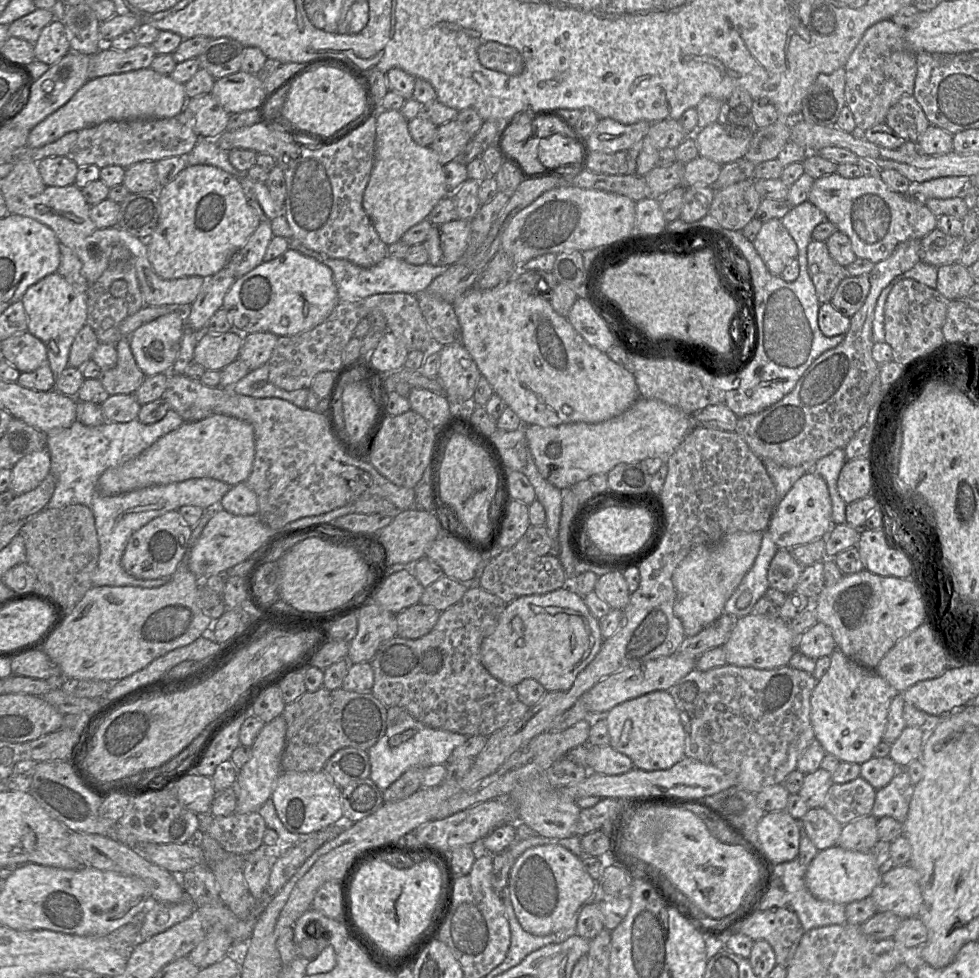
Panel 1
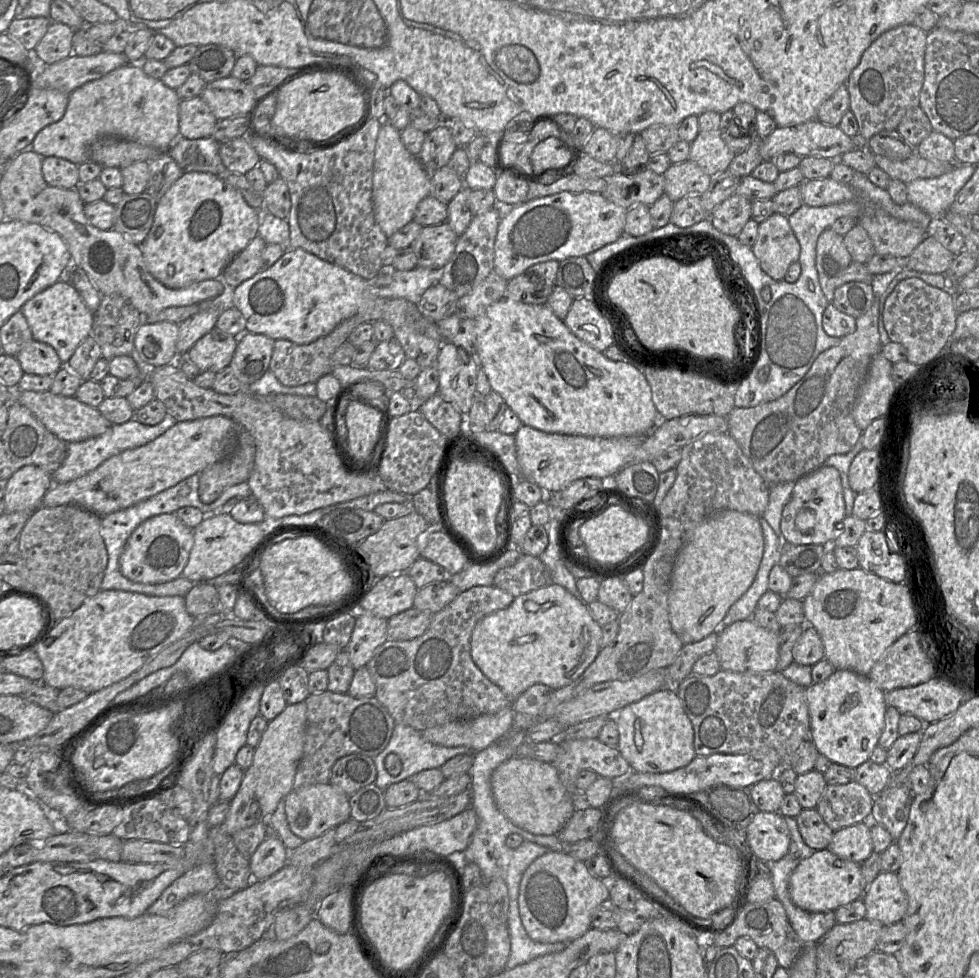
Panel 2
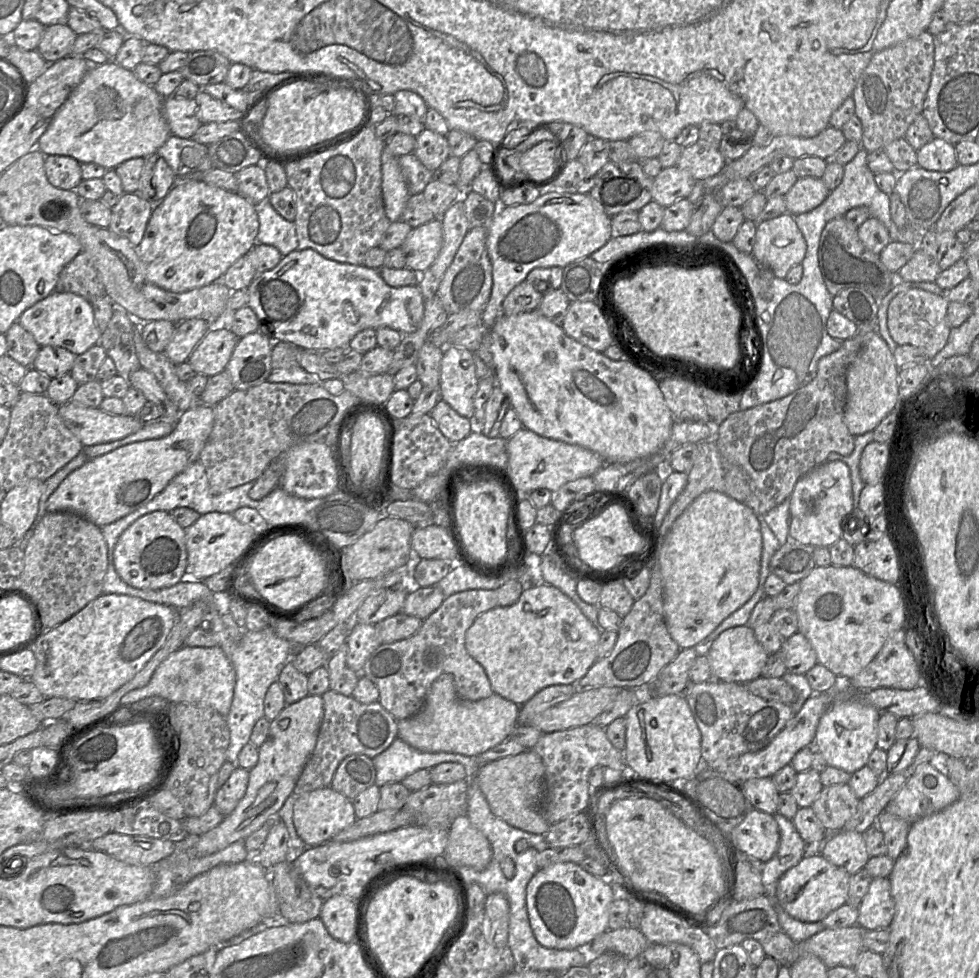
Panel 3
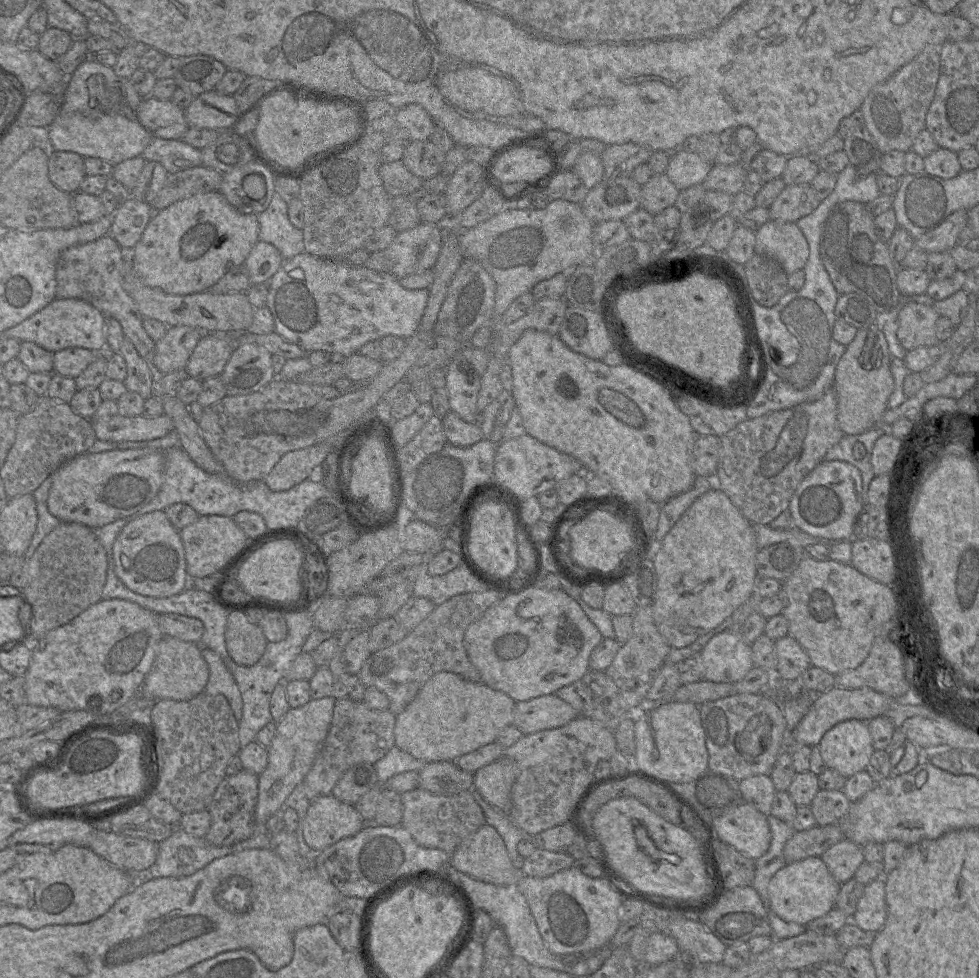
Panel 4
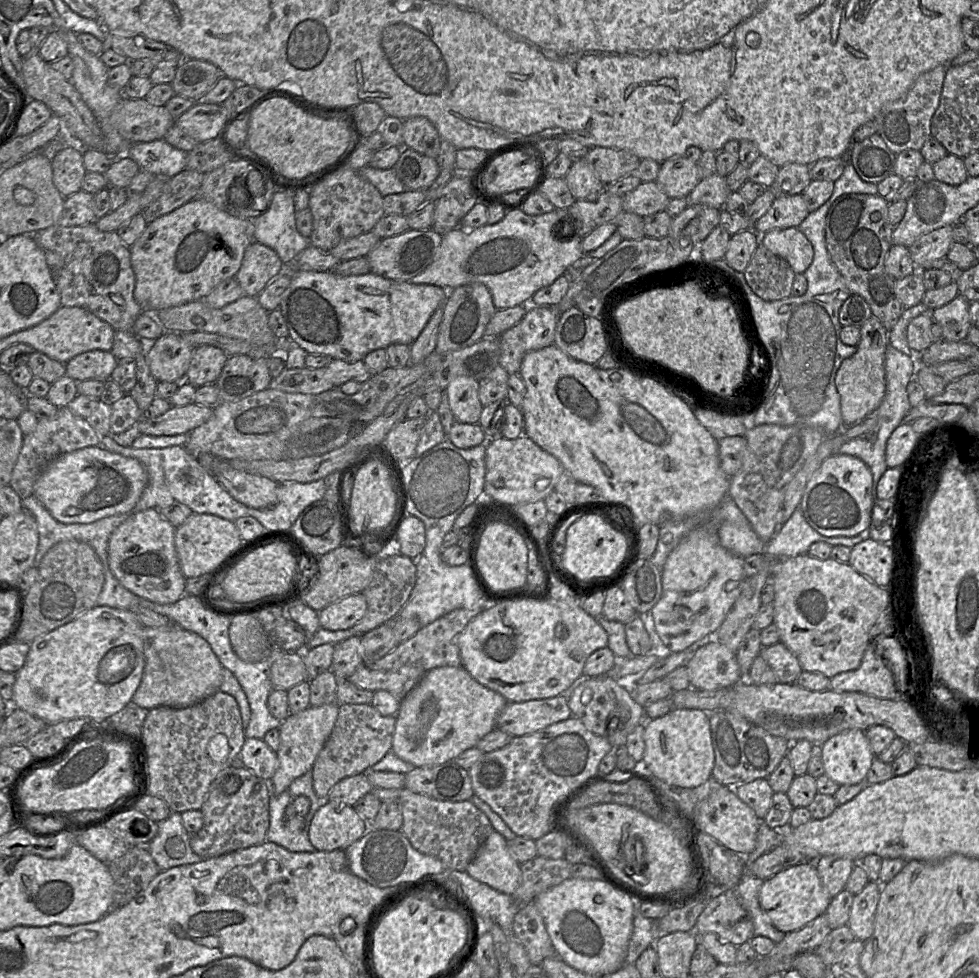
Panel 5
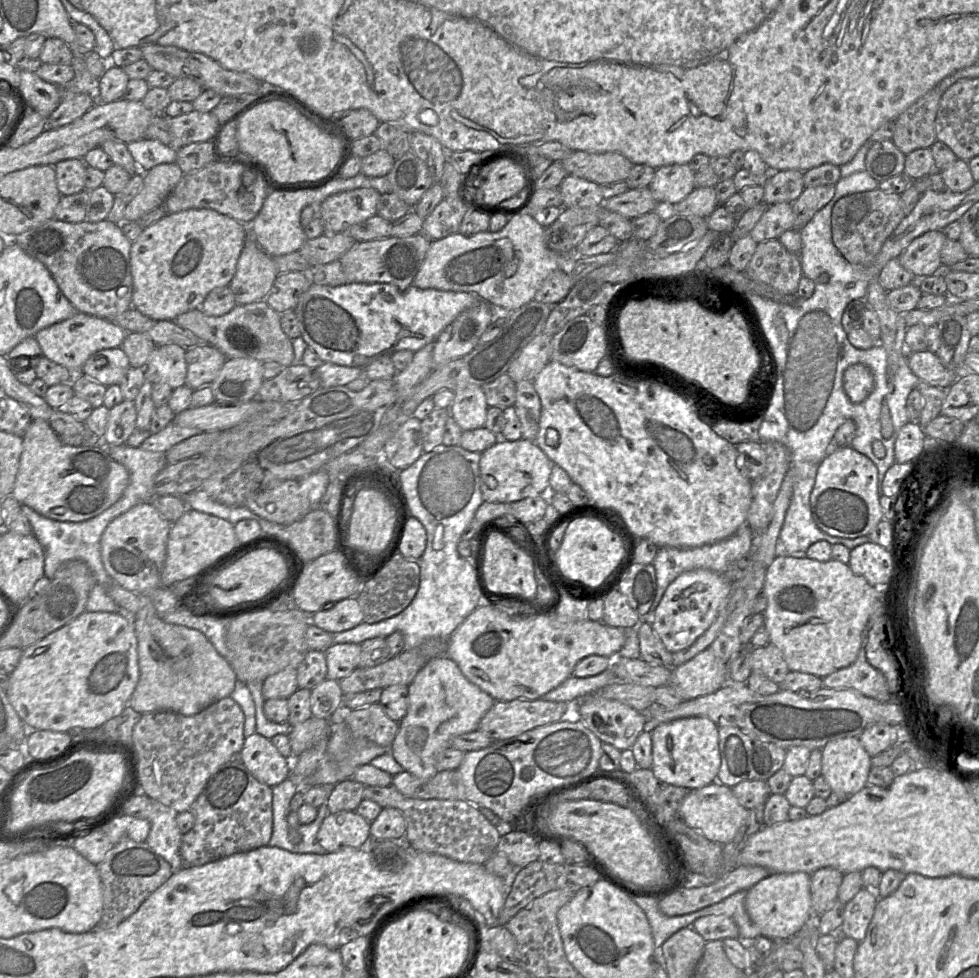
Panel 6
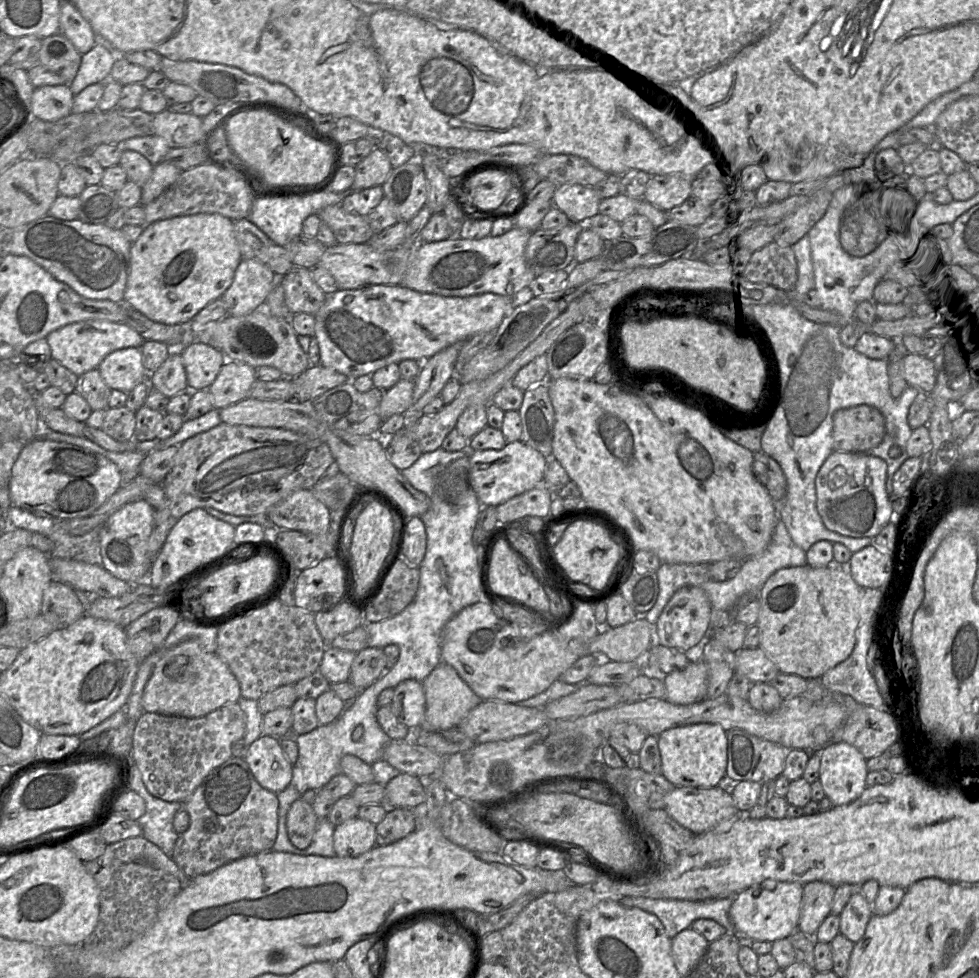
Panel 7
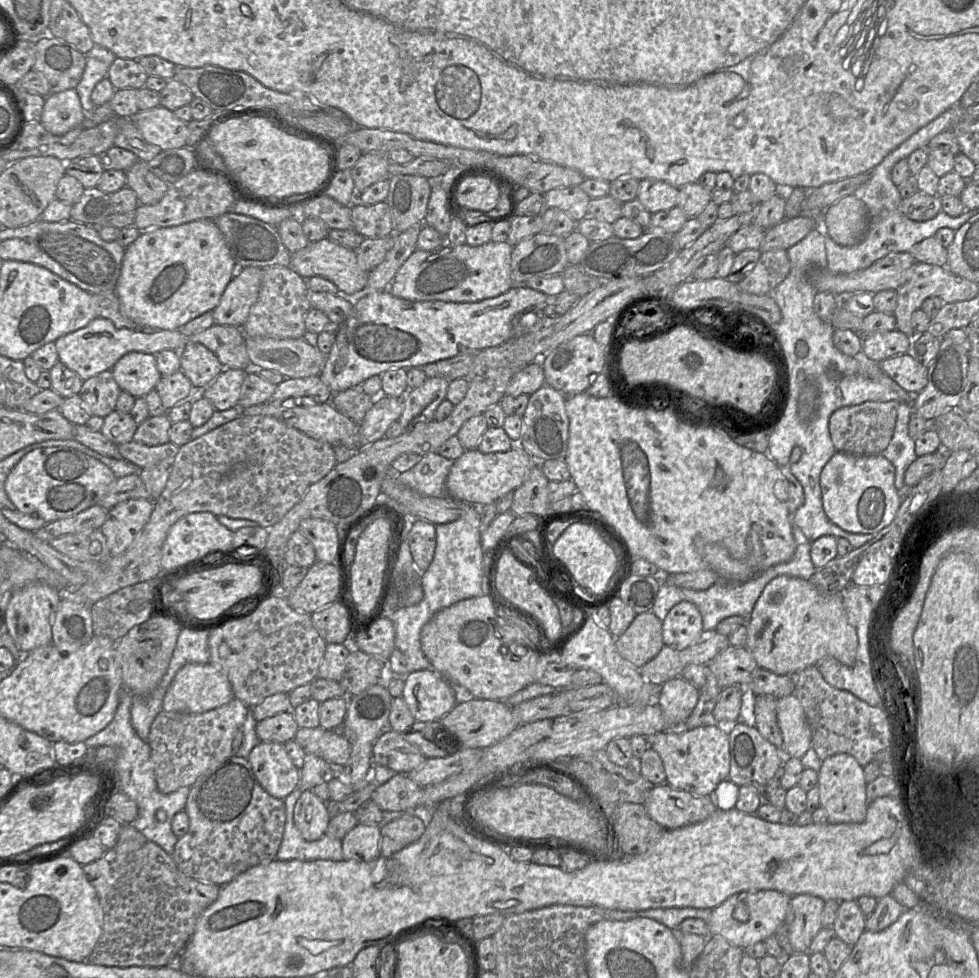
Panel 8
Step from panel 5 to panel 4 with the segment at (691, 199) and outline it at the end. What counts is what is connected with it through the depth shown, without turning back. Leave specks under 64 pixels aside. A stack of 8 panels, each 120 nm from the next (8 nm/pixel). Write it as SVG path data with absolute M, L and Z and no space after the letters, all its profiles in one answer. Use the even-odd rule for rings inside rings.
M740 163L730 166L712 165L711 171L703 181L707 191L722 191L734 196L742 191L749 171Z

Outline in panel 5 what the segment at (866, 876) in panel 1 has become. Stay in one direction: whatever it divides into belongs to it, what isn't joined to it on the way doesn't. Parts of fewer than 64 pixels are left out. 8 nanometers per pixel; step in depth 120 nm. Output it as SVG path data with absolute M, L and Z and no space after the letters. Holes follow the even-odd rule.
M803 861L764 880L759 891L759 903L772 925L785 934L796 931L825 914L831 897L822 886L815 861Z

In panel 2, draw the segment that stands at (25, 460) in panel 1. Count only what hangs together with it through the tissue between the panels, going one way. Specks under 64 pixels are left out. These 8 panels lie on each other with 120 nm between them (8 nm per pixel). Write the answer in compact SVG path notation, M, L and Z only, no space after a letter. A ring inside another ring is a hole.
M21 467L7 480L3 497L5 512L34 511L42 505L42 499L52 485L51 474L40 467Z

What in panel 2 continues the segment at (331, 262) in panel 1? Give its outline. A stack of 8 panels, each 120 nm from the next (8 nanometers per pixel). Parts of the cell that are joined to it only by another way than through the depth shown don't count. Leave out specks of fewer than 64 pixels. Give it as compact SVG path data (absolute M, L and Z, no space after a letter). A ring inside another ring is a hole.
M424 267L413 270L393 270L393 279L388 286L377 287L377 296L381 298L402 298L419 304L424 292L439 282L439 272Z

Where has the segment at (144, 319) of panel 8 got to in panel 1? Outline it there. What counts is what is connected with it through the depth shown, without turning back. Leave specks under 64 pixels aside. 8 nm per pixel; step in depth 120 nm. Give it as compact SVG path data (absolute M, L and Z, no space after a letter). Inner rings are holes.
M187 165L171 182L158 189L158 200L160 204L160 214L157 227L149 238L141 240L146 242L148 259L154 272L163 279L177 279L189 276L200 276L205 278L216 274L228 264L232 255L245 245L248 238L261 222L254 208L247 202L239 178L212 165Z

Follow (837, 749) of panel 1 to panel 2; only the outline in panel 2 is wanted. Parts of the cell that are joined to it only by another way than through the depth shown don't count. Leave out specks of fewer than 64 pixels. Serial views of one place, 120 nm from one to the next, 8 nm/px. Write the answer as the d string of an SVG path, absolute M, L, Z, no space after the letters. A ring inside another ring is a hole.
M835 670L825 681L805 689L810 717L810 740L832 763L857 768L869 760L882 734L887 710L886 692L868 677L853 671Z

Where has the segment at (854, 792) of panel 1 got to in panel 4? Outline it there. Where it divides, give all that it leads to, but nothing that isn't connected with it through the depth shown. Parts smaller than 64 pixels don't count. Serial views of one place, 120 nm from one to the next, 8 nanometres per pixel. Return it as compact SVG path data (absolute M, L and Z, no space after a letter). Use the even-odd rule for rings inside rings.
M819 790L810 809L817 826L837 823L849 810L851 802L842 790Z

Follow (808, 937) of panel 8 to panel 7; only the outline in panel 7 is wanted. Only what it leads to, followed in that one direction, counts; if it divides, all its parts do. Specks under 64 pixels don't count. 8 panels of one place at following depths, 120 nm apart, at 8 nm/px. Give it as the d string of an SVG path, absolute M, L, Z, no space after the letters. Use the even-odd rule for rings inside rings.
M823 881L803 885L798 930L814 937L824 919L831 914L836 887Z

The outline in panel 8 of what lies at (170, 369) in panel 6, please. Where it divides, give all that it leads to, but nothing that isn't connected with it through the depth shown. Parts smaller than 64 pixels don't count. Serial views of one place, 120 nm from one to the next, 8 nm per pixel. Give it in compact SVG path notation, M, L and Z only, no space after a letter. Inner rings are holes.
M181 369L171 375L162 376L155 390L158 392L166 410L185 400L194 398L198 394L198 391L195 390Z

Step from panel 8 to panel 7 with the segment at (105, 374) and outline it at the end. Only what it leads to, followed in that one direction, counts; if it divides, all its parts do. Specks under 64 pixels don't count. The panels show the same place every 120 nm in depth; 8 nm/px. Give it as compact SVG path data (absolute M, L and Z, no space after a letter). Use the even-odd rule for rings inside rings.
M97 368L78 376L75 388L75 392L87 401L92 410L108 408L111 390Z

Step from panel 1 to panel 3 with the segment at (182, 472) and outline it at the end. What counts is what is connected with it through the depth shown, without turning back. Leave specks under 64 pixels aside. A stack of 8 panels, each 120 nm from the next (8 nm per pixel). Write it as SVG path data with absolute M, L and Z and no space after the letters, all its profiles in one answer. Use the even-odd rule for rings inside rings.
M200 405L181 413L172 432L159 439L133 442L88 459L50 495L47 512L76 513L98 527L112 523L147 504L199 455L214 425L213 407Z

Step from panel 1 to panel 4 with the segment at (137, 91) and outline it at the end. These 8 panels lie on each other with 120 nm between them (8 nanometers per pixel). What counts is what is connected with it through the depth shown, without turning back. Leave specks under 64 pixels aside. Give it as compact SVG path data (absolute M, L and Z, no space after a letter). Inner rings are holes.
M91 55L66 78L66 90L60 110L47 127L49 142L54 150L71 151L85 157L96 157L116 165L124 160L142 156L153 136L137 118L137 108L143 98L134 88L130 78L118 76L113 67L95 61Z

